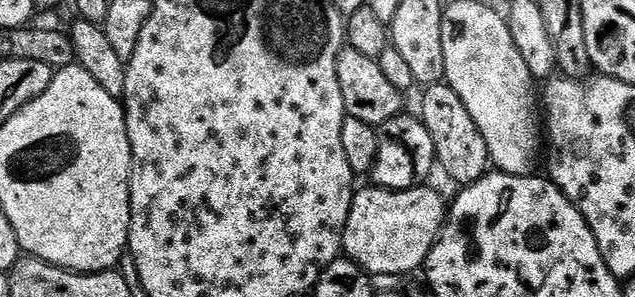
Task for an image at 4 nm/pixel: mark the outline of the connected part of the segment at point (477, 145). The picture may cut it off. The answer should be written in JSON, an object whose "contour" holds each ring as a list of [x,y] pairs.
{"contour":[[[446,82],[429,84],[423,92],[419,115],[434,141],[435,154],[441,169],[444,168],[460,186],[467,186],[480,180],[487,173],[491,156],[486,140],[470,112],[466,110],[465,103]]]}

